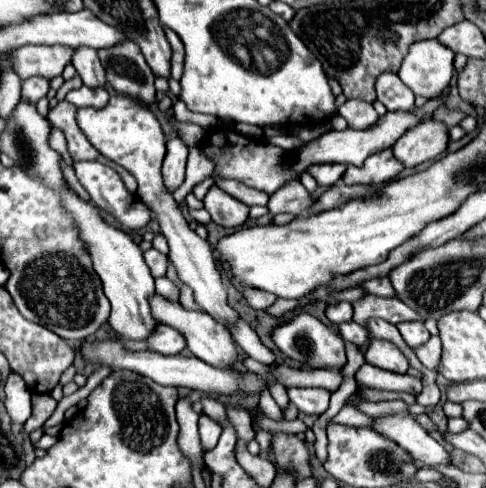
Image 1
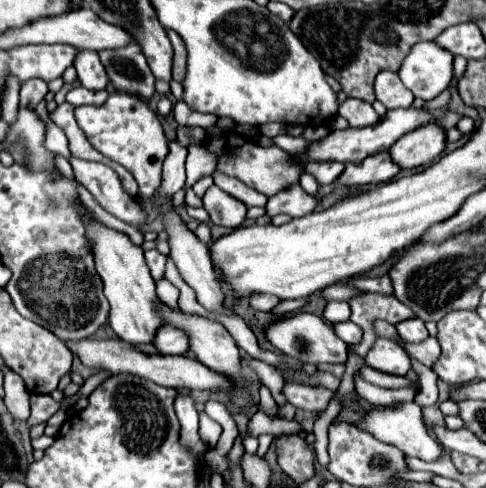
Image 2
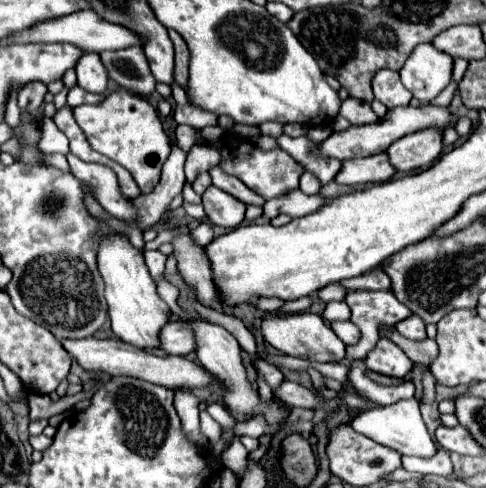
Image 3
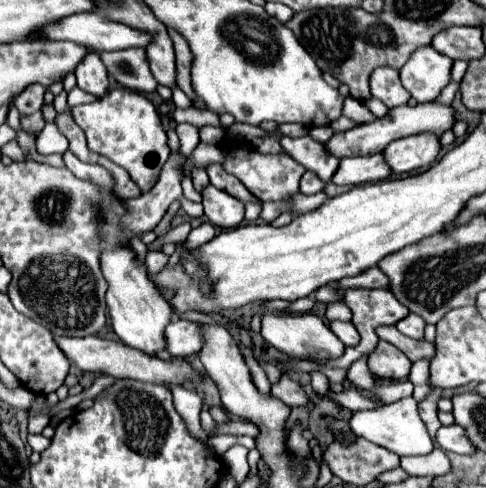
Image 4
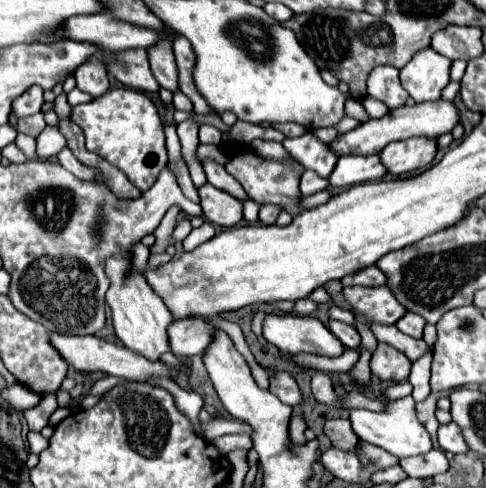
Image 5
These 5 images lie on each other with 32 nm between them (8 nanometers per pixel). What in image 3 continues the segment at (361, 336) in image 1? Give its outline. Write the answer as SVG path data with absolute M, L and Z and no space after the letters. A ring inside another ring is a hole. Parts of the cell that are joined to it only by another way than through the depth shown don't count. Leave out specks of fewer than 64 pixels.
M346 320L346 322L332 322L332 330L336 332L336 336L344 344L358 344L358 340L360 340L360 330L350 320Z

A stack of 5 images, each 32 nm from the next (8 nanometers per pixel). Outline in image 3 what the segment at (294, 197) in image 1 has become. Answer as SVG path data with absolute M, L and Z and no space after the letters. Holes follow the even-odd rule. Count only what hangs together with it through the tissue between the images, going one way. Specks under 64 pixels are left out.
M300 188L286 192L284 196L276 196L264 204L264 216L274 218L278 214L288 214L292 218L306 216L310 212L316 212L324 204L324 196L308 196Z

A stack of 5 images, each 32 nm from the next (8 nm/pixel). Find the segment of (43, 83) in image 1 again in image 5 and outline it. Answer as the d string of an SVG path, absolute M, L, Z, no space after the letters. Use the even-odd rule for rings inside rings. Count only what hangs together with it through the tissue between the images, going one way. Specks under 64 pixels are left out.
M32 86L32 88L28 88L28 92L18 96L12 104L12 110L16 112L16 116L22 118L22 116L30 116L30 114L40 112L40 108L44 104L42 94L44 94L44 90L40 86Z

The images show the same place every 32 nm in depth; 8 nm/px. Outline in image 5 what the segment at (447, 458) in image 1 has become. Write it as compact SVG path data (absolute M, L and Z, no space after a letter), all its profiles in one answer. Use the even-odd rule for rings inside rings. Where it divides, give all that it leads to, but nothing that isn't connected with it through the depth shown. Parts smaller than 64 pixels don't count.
M406 396L406 398L400 398L396 402L386 404L384 412L350 410L350 422L352 422L352 430L358 438L380 446L380 448L388 450L390 454L394 454L398 458L418 456L418 454L426 454L426 452L432 450L430 436L416 416L416 402L414 402L412 396Z

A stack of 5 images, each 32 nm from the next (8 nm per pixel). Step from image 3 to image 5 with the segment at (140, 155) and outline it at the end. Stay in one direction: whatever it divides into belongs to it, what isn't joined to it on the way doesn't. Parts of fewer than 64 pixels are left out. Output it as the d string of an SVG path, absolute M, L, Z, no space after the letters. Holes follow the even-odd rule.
M124 86L112 88L88 104L74 106L70 118L84 130L86 148L124 170L130 182L140 188L140 192L146 192L156 182L160 170L168 162L162 120L156 106L144 92Z

